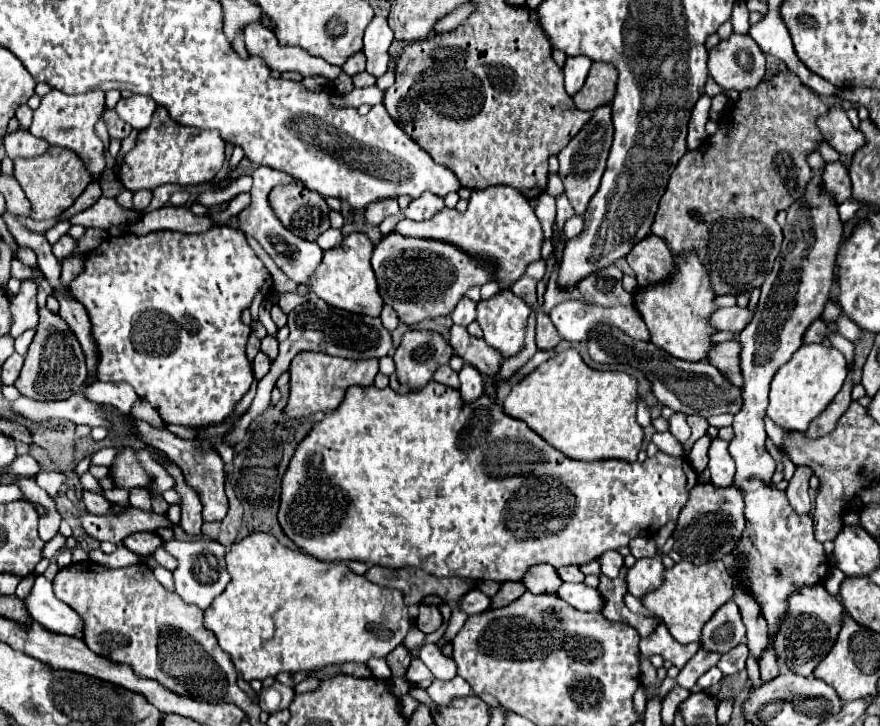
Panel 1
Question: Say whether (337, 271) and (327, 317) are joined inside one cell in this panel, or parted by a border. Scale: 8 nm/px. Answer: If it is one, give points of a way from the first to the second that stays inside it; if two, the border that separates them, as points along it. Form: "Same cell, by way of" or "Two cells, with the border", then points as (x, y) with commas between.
Two cells, with the border (314, 298), (320, 298), (336, 309), (380, 318)

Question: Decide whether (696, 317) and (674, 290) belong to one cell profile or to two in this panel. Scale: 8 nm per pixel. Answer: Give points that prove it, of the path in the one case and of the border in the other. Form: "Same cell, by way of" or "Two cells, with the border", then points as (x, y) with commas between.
Same cell, by way of (691, 318)

